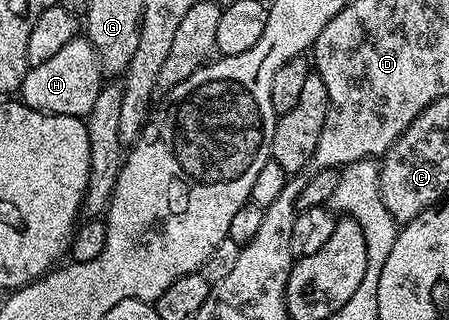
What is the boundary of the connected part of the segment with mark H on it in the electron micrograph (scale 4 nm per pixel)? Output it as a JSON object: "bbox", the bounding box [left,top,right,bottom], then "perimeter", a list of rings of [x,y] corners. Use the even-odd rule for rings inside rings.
{"bbox":[18,35,102,117],"perimeter":[[[78,35],[53,55],[47,63],[31,66],[18,90],[23,104],[40,113],[53,113],[67,117],[87,117],[102,86],[102,70],[96,49],[83,36]]]}

